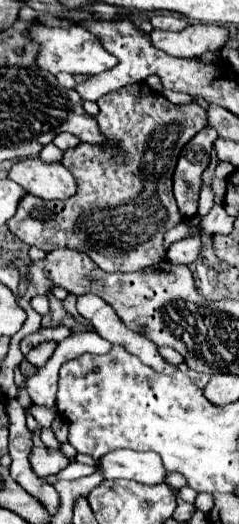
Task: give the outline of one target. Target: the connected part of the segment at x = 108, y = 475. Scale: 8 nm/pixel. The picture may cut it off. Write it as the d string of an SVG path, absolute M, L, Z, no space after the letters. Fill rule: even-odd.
M117 449L99 459L99 469L105 479L133 479L145 485L163 483L167 471L153 451Z

